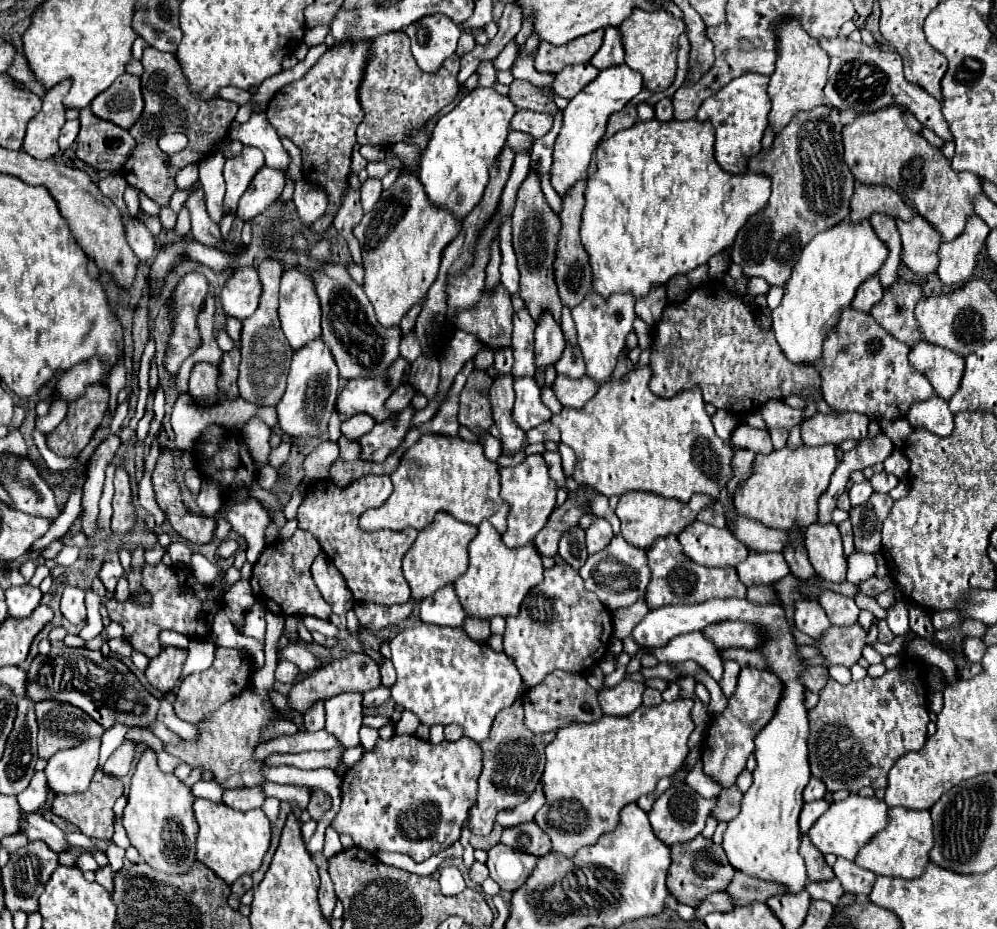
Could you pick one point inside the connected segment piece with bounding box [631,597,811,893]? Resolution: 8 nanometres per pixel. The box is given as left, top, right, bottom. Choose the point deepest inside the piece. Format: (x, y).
(763, 840)

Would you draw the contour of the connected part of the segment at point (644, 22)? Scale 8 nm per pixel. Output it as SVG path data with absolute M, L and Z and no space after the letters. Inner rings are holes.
M635 9L621 25L623 35L623 47L625 47L625 63L643 75L643 85L651 93L659 93L667 89L677 71L677 37L683 33L685 23L681 19L675 19L665 9L659 11L645 11Z

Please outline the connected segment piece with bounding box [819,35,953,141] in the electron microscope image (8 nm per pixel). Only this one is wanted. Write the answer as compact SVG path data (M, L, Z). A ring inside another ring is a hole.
M843 35L835 39L821 39L819 45L831 57L829 81L825 85L825 99L831 107L837 107L839 111L853 109L855 113L871 113L889 105L901 105L907 107L925 127L933 129L945 141L953 139L941 115L941 103L933 95L927 95L927 91L923 91L917 83L905 79L903 61L897 51L877 51Z

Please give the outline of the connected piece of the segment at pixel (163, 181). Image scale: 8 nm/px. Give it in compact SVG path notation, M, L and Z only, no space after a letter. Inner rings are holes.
M147 47L143 51L141 63L145 67L145 73L141 75L145 109L143 109L143 115L139 117L139 121L129 131L135 137L137 147L129 155L121 173L129 185L143 191L147 197L151 197L157 205L163 207L163 205L167 205L171 193L177 189L175 181L173 181L175 173L189 163L199 163L203 157L207 157L213 151L213 147L221 139L225 139L229 135L229 127L237 115L239 105L225 101L221 97L213 97L207 101L199 99L191 91L187 77L183 75L181 63L177 61L177 57L173 53L163 53L163 51L155 51L153 47ZM165 133L187 135L187 139L189 139L187 147L175 155L165 155L157 147L159 137Z

